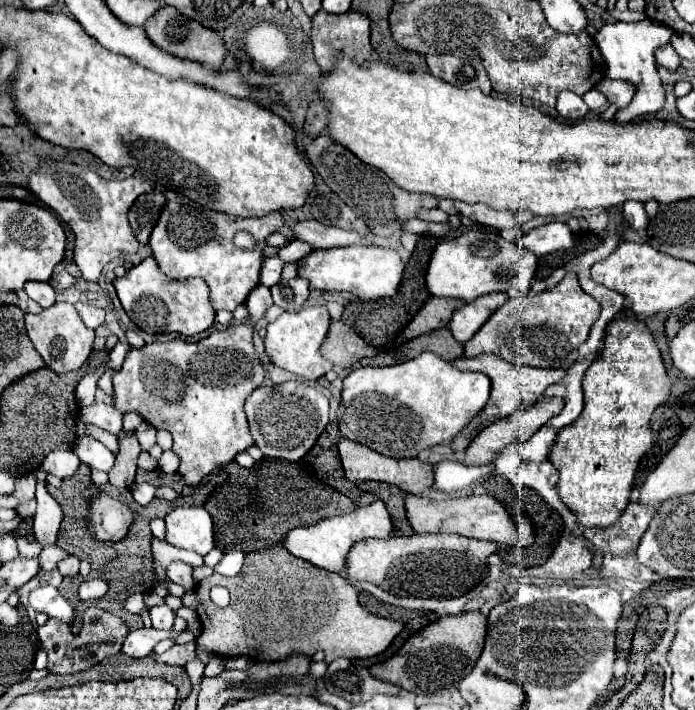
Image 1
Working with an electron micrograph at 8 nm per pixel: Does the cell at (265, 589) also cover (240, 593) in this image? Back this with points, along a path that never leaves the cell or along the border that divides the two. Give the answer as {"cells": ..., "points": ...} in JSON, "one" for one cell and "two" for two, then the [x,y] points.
{"cells":"one","points":[[252,597]]}

